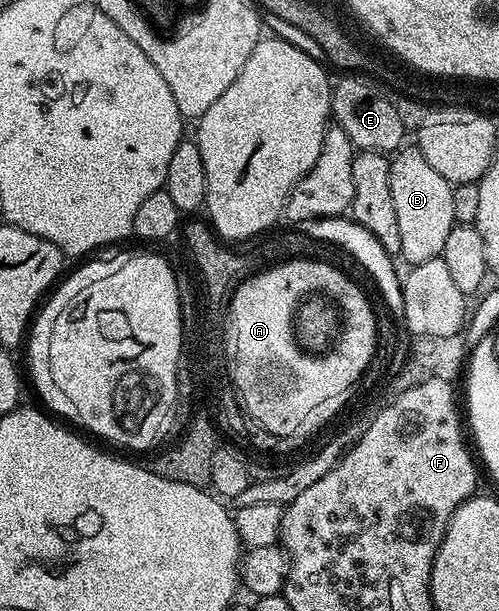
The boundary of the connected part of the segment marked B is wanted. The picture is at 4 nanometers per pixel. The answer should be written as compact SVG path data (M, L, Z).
M415 147L401 148L391 158L390 195L394 195L394 215L398 219L398 232L402 238L399 256L408 260L409 266L426 263L441 256L446 247L454 219L453 186L449 185Z

